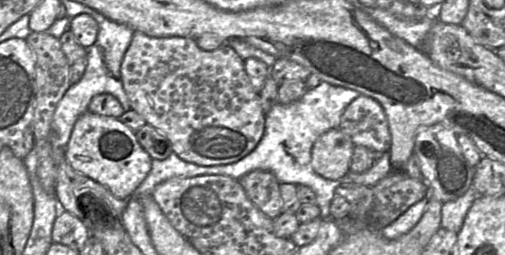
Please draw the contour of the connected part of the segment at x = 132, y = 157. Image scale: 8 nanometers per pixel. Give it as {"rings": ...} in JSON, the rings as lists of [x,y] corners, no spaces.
{"rings":[[[88,110],[74,124],[65,147],[65,159],[71,167],[105,186],[118,199],[130,198],[151,170],[151,157],[137,141],[135,132],[118,118]]]}

